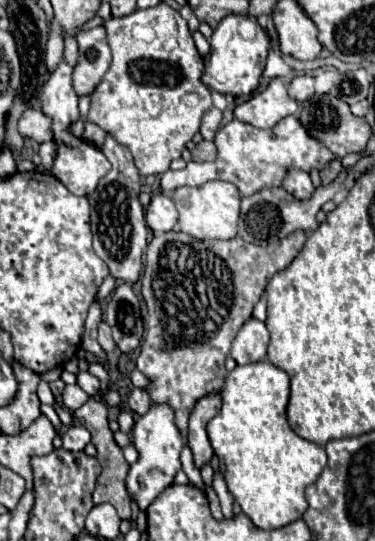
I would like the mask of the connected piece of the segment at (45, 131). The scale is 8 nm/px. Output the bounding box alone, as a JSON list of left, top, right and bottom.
[17,108,53,144]

